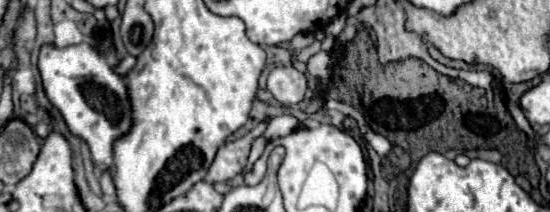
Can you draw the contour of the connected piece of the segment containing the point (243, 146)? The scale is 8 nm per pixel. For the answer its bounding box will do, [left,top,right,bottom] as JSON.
[205,120,267,184]

